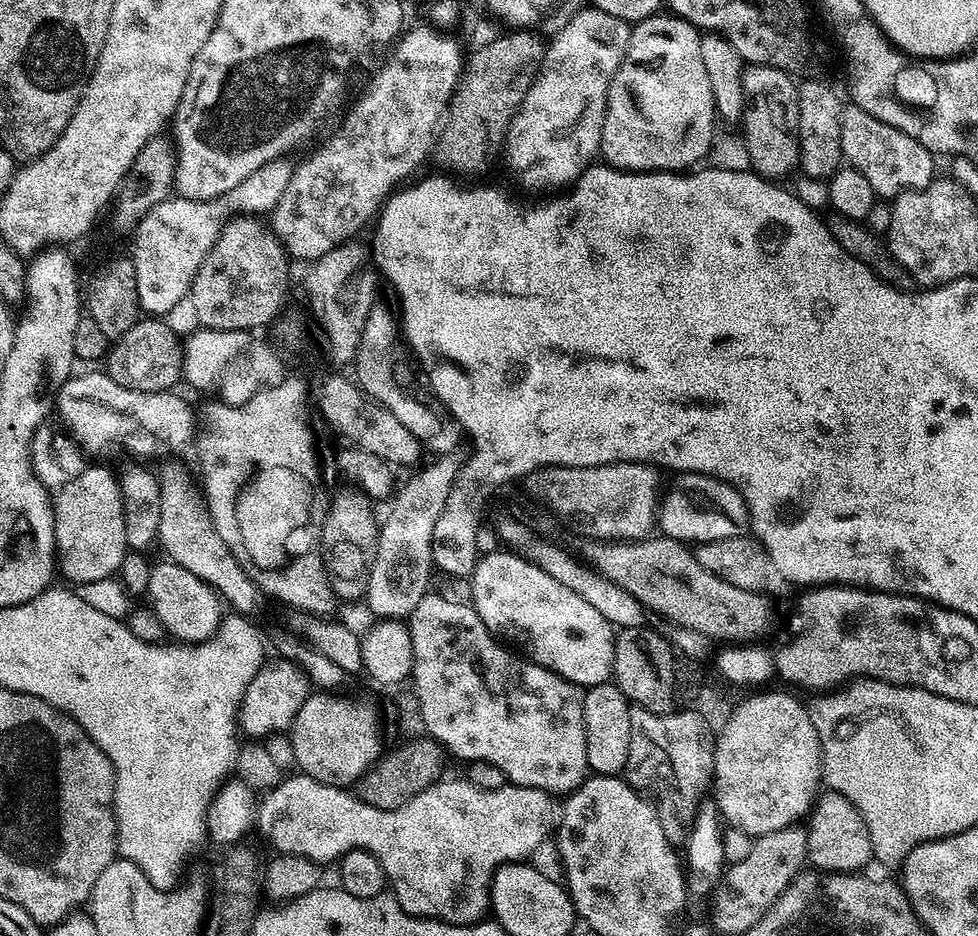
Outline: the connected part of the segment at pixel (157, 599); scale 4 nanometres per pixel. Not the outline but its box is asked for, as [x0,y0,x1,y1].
[146,560,222,643]

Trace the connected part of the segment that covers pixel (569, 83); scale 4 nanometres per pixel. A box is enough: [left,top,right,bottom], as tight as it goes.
[502,6,629,192]

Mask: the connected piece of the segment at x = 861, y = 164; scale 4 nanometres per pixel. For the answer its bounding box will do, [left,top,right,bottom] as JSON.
[842,106,934,198]

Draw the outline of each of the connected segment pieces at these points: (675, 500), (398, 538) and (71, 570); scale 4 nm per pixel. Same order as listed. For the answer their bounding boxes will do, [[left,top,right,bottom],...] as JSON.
[[658,472,749,546],[366,450,468,619],[52,466,129,586]]

